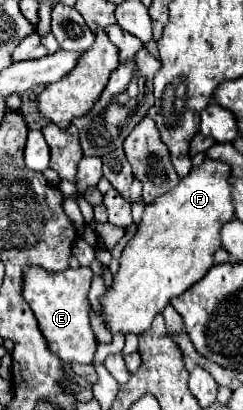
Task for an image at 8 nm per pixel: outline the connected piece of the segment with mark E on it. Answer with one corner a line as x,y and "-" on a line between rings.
25,267
23,271
23,299
29,303
49,351
65,363
93,363
97,341
87,313
91,277
93,273
89,267
65,269
61,273
51,273
43,267

